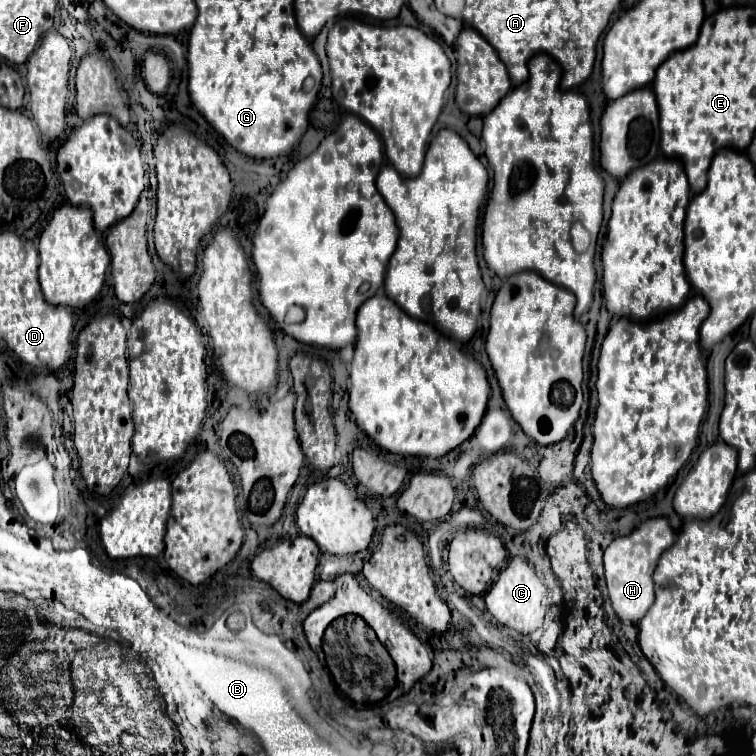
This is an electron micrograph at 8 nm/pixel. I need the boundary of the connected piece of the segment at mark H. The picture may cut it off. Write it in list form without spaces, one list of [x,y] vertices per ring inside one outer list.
[[[648,518],[628,536],[612,540],[604,552],[604,570],[608,594],[612,608],[622,622],[638,624],[640,618],[648,612],[654,602],[654,570],[660,560],[660,554],[674,544],[674,530],[670,528],[668,518]]]

